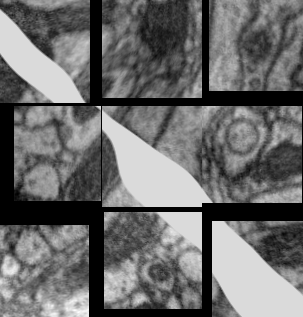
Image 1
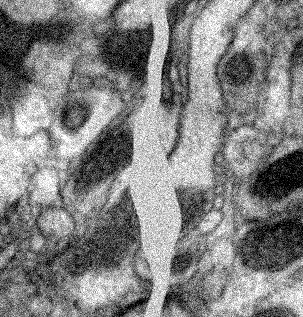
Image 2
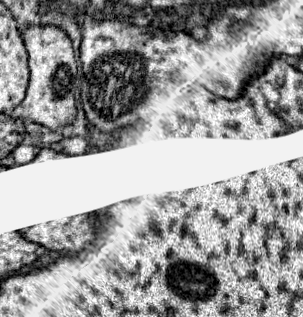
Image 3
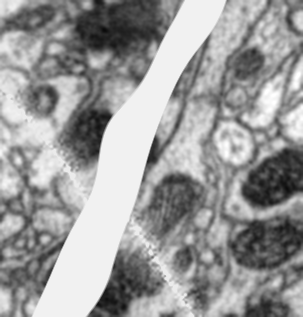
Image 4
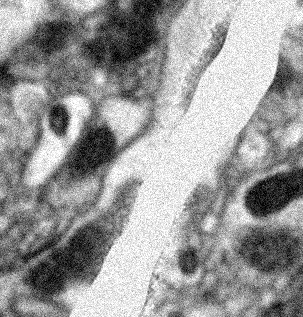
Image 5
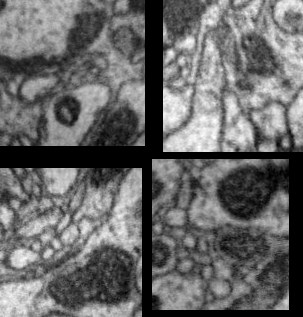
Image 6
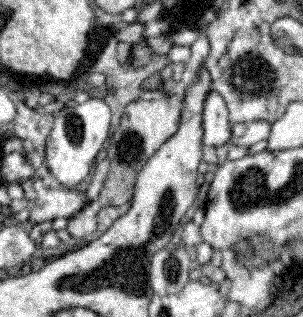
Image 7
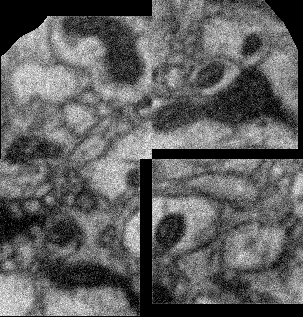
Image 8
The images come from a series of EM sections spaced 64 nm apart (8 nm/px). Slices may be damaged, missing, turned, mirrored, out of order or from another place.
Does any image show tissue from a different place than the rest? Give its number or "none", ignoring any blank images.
3

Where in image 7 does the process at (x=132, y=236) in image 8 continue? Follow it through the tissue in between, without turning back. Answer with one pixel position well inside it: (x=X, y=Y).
(x=72, y=145)

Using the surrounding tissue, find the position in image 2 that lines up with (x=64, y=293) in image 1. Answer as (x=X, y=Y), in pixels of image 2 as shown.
(x=80, y=269)

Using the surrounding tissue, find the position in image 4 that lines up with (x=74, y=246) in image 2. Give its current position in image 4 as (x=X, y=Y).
(x=119, y=266)

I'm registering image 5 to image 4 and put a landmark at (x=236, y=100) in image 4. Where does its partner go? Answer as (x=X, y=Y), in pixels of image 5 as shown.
(x=270, y=115)

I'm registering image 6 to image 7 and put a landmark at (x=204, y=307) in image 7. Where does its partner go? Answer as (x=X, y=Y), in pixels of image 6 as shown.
(x=195, y=284)

